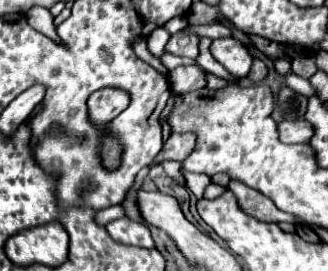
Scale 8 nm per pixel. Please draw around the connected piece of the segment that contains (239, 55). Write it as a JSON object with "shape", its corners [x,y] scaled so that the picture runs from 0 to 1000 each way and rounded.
{"shape":[[[716,137],[655,144],[637,181],[643,181],[643,203],[655,210],[655,225],[668,225],[710,284],[735,292],[759,269],[771,210],[729,144],[716,144]]]}

